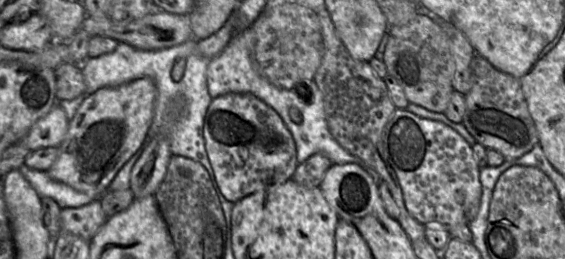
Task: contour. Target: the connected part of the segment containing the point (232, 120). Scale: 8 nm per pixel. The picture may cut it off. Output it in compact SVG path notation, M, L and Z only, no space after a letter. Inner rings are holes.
M227 93L212 100L203 125L205 149L217 184L231 203L292 179L298 166L294 138L279 114L250 93Z

